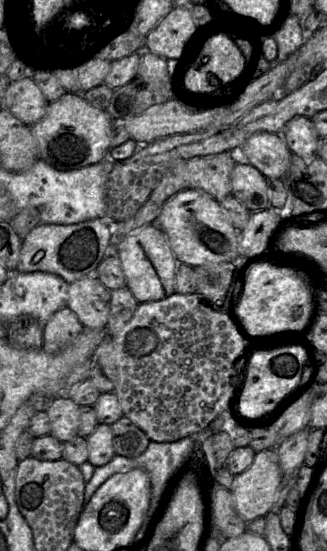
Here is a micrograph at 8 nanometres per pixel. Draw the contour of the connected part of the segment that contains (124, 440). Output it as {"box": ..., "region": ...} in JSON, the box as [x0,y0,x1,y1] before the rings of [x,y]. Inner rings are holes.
{"box":[111,416,150,458],"region":[[[122,416],[111,426],[113,447],[116,455],[133,458],[141,455],[150,440],[129,418]]]}

